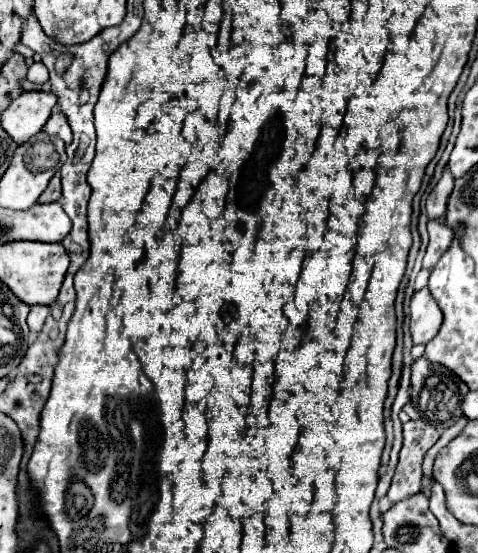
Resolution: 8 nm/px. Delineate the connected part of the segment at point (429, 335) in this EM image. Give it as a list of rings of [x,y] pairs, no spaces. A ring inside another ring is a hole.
[[[426,287],[414,293],[410,301],[410,313],[410,331],[414,345],[428,343],[430,339],[434,339],[442,323],[442,311]]]

